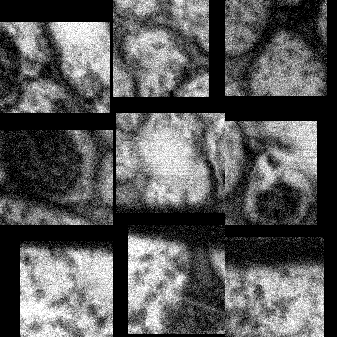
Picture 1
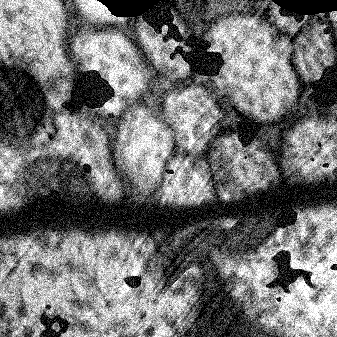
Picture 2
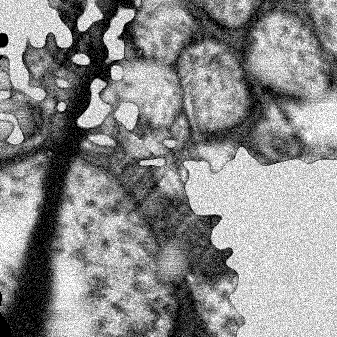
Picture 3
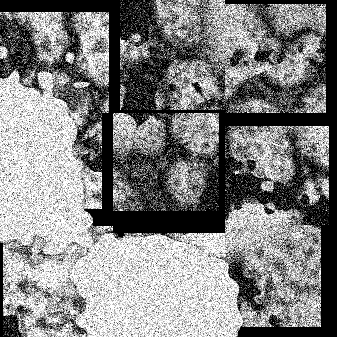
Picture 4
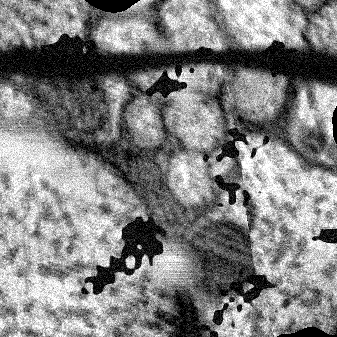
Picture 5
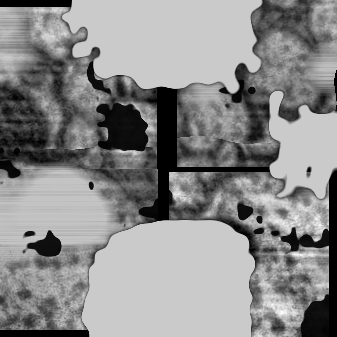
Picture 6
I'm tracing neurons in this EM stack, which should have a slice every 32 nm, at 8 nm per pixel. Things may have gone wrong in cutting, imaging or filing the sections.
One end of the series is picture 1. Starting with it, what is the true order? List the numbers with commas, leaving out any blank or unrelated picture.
1, 6, 3, 4, 5, 2

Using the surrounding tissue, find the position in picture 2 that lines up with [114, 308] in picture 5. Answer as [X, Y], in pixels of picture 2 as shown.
[110, 324]

